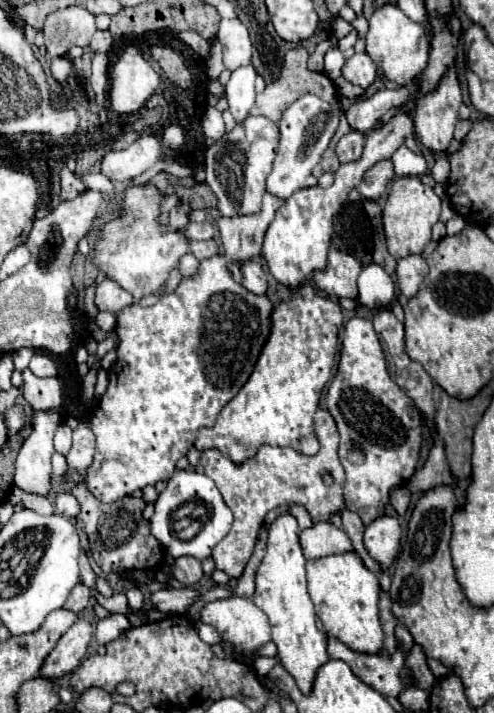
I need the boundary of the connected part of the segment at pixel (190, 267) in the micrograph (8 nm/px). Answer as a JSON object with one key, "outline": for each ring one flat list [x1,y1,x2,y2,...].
{"outline":[[185,253,185,255,179,259,179,271,181,271,181,275,185,275,185,277,193,275,193,273,197,271,197,267,199,267,199,261,197,261,191,253]]}

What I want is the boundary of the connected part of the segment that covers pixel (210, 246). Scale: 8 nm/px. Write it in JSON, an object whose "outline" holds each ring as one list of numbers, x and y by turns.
{"outline":[[209,239,209,241,189,241,189,251,201,261,201,259,217,255,219,247,217,247,217,243,213,239]]}

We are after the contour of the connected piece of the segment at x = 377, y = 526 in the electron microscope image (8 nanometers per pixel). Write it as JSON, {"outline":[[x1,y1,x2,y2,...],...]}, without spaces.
{"outline":[[383,515,379,519,375,519,363,535,365,547,369,551,369,555,383,567,389,567,393,563,393,559,399,553,399,543,401,543,401,527,397,523,397,519]]}

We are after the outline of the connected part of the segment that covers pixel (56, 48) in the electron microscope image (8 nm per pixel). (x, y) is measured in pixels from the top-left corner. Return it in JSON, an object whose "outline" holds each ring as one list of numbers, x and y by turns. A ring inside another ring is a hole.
{"outline":[[67,7,51,13,43,27,47,53,51,57,63,57,77,45,75,39,91,39,95,31,95,17,85,7]]}

